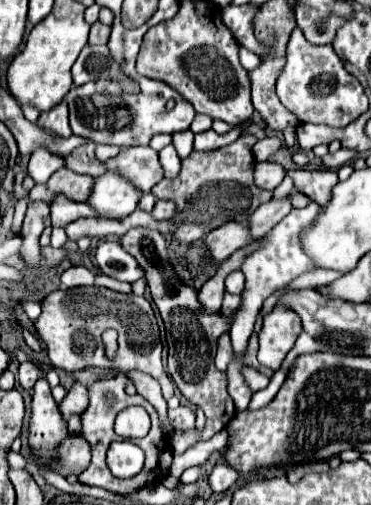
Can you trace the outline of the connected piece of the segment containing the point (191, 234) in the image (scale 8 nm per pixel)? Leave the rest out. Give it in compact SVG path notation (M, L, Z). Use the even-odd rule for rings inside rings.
M241 135L235 143L217 149L199 153L193 151L181 161L181 171L177 179L162 179L153 187L157 199L171 199L177 203L177 211L183 217L183 225L173 233L177 239L195 243L203 239L211 229L219 227L225 221L247 221L251 213L273 197L273 191L255 187L253 169L255 159L251 147L257 143L255 135Z

